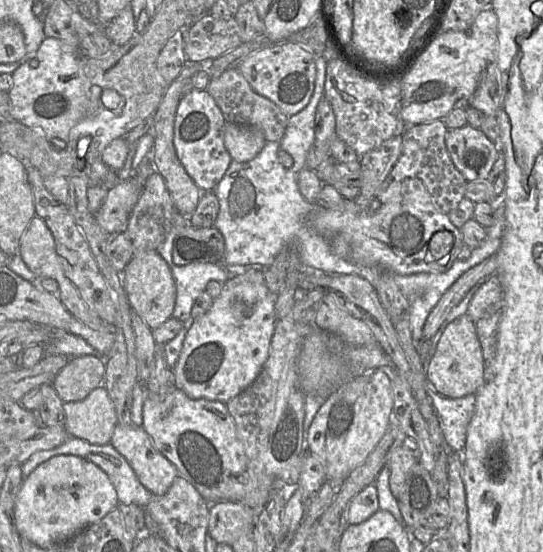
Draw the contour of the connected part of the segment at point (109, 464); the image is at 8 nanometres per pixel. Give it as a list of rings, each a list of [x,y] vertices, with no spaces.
[[[71,436],[65,443],[61,444],[58,447],[35,452],[29,457],[29,459],[27,459],[24,463],[20,464],[23,479],[28,477],[32,473],[32,471],[40,464],[58,455],[79,456],[81,458],[91,461],[100,469],[102,469],[112,482],[117,492],[120,504],[136,504],[140,507],[145,508],[153,496],[153,494],[149,490],[147,490],[139,481],[135,471],[132,469],[124,456],[111,444],[96,445],[84,439],[73,436]]]

